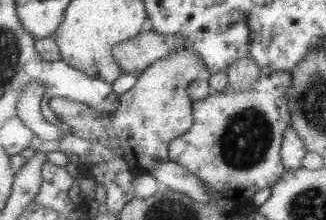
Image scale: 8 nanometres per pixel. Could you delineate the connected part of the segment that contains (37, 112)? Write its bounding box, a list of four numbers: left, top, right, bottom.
[18,84,63,143]

